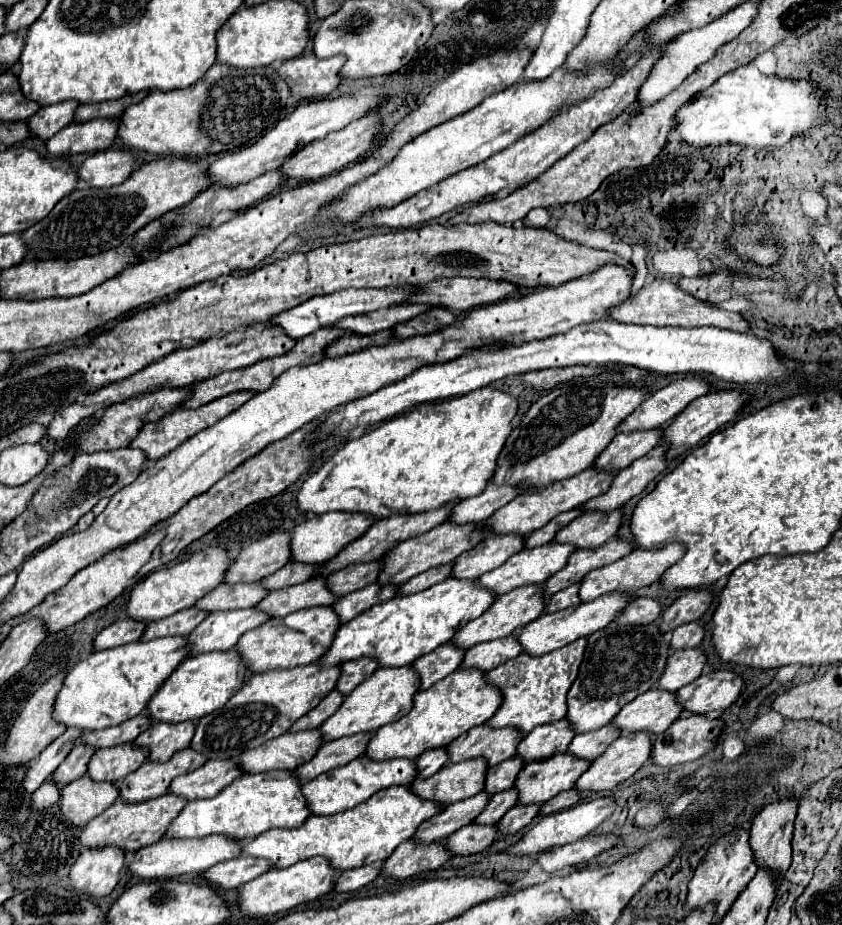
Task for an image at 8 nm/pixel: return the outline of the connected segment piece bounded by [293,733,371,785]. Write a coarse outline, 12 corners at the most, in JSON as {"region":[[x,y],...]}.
{"region":[[371,733],[323,743],[293,775],[303,785],[363,755]]}

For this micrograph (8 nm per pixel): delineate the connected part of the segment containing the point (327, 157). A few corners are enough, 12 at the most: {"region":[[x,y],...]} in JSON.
{"region":[[361,117],[291,155],[287,181],[315,181],[355,163],[379,133]]}

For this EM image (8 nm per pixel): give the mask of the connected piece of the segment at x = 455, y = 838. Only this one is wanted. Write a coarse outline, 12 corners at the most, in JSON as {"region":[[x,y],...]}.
{"region":[[465,825],[445,839],[451,857],[469,857],[495,841],[493,825]]}

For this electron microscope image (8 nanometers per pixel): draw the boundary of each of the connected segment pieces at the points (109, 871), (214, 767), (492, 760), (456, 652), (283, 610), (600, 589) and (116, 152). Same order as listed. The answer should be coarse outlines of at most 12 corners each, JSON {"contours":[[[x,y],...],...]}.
{"contours":[[[85,849],[69,881],[77,893],[115,889],[123,851]],[[231,759],[207,761],[173,779],[187,801],[215,797],[241,771]],[[479,725],[451,741],[449,763],[517,753],[523,733]],[[445,643],[411,663],[419,691],[453,673],[463,649]],[[325,579],[271,591],[257,611],[269,617],[337,601]],[[633,549],[581,581],[581,603],[655,583],[685,553]],[[123,149],[87,157],[79,181],[89,187],[123,183],[137,157]]]}

